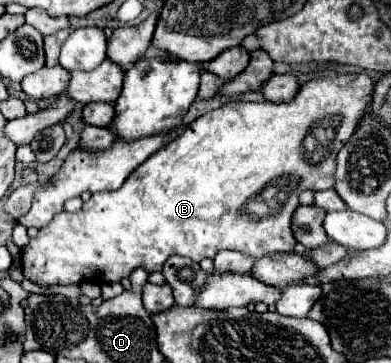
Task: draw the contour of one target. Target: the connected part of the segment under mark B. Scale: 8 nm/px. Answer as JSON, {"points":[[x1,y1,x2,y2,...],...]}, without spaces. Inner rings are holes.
{"points":[[360,73,360,75,336,75,336,77,324,77,324,79,312,79,306,85,300,87,298,95,290,101,290,103,246,103,246,101,230,101,226,105,222,105,220,109,208,111,202,117,198,117,196,121,192,121,182,135,178,135,176,139,170,141,170,145,158,149,154,155,150,155,150,159,146,159,146,163,138,165,126,179,126,183,110,193,94,193,84,207,80,209,80,213,58,213,44,229,40,229,36,239,30,239,30,243,22,249,22,271,24,277,38,283,38,285,78,285,82,281,88,283,120,283,124,277,130,277,130,273,138,267,142,267,148,273,154,271,162,271,164,261,170,255,182,255,182,257,190,257,192,261,202,261,206,257,214,257,218,251,222,249,232,249,232,251,240,251,244,255,250,257,262,257,268,253,290,253,296,247,296,239,292,235,292,215,298,207,298,195,306,189,310,191,322,191,322,189,330,189,334,185,334,169,336,169,336,155,338,151,344,147,344,143,350,139,350,135,356,129,358,119,362,117,366,105,372,101,372,89,374,83,368,75],[266,189,274,189,278,195,270,197,266,195]]}

